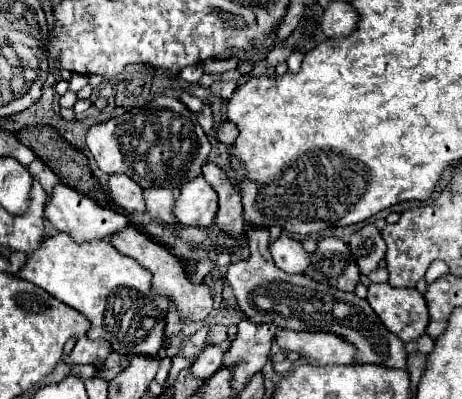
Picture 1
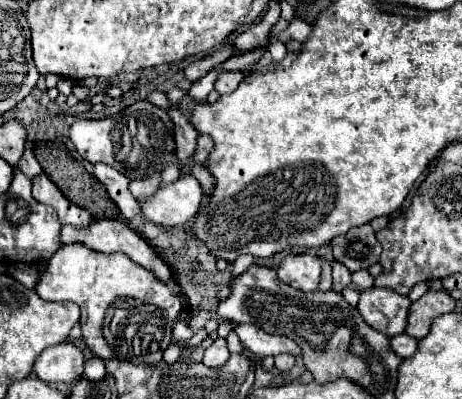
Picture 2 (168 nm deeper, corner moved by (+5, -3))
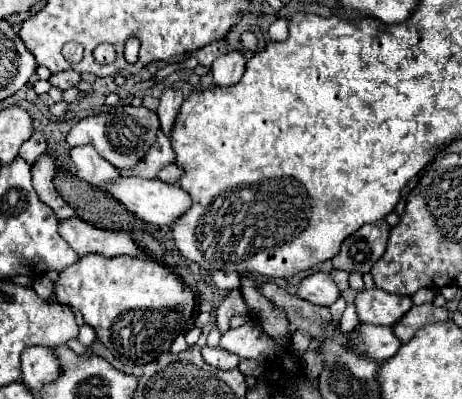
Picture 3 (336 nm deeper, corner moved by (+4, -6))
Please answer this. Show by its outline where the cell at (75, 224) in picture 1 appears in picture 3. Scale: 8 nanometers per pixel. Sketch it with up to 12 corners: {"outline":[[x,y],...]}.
{"outline":[[48,154],[32,166],[34,190],[60,220],[76,216],[54,188],[56,160]]}

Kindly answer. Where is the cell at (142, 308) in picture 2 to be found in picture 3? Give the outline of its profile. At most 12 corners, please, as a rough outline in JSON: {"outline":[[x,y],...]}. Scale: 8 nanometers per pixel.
{"outline":[[78,258],[54,284],[122,364],[190,326],[194,292],[156,260]]}

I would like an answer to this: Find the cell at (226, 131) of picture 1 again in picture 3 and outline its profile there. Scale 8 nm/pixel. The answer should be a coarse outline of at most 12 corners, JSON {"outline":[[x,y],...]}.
{"outline":[[170,164],[160,172],[160,180],[178,182],[184,170]]}

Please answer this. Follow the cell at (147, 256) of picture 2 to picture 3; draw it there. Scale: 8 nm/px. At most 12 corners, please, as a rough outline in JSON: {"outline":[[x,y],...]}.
{"outline":[[78,216],[60,236],[78,256],[148,258],[126,234],[96,228]]}

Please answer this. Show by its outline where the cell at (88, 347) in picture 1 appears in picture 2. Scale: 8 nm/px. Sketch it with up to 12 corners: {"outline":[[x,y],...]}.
{"outline":[[63,341],[35,361],[45,381],[73,383],[83,375],[83,353]]}

